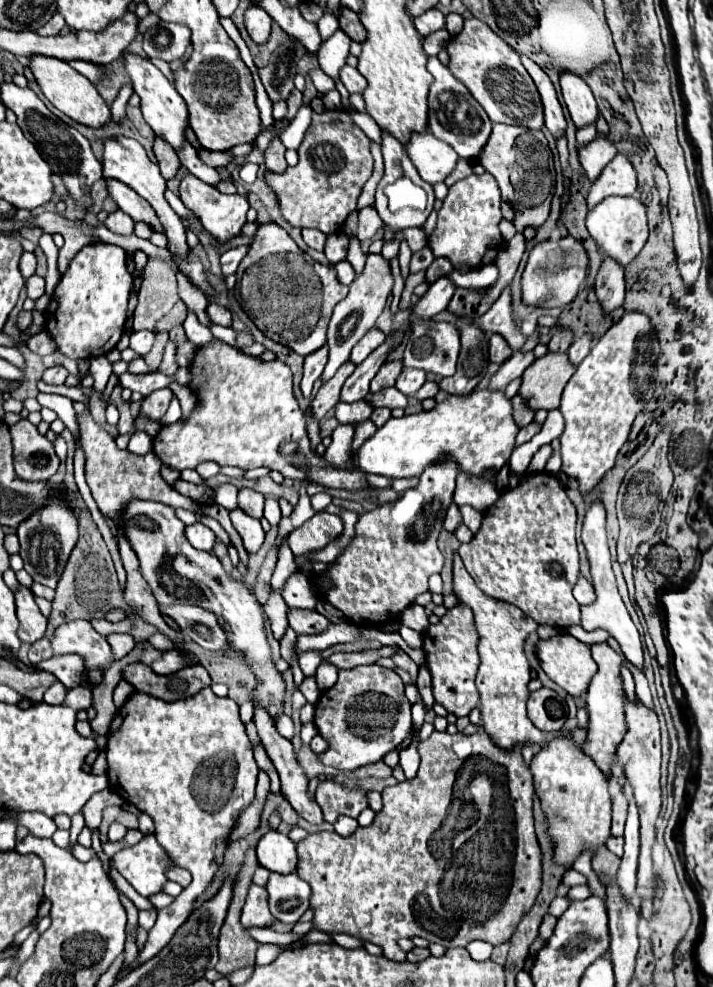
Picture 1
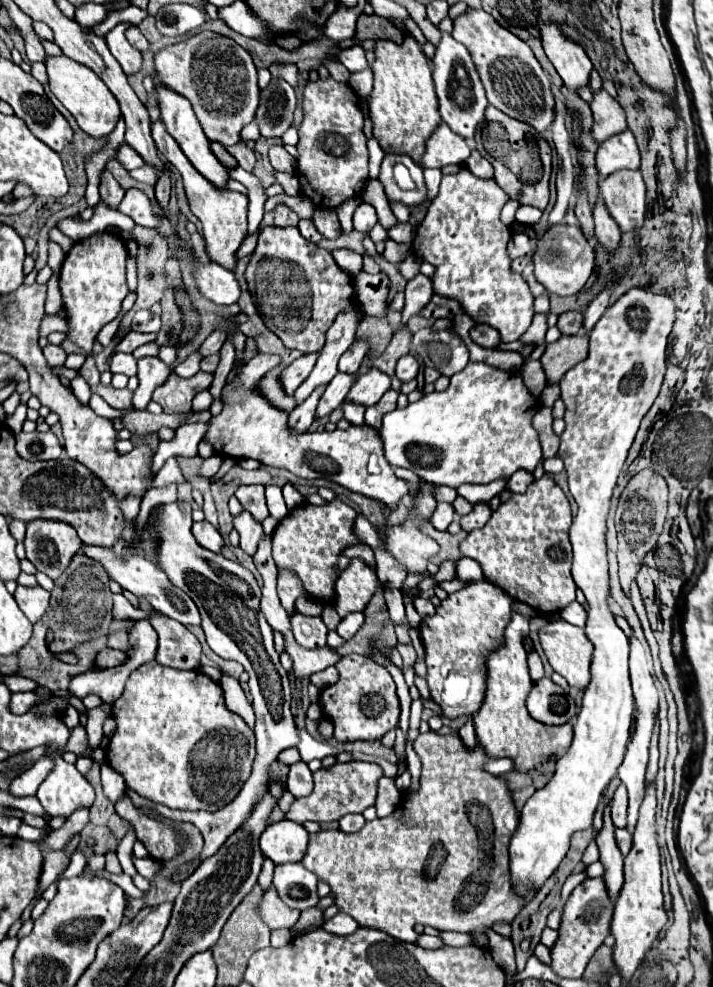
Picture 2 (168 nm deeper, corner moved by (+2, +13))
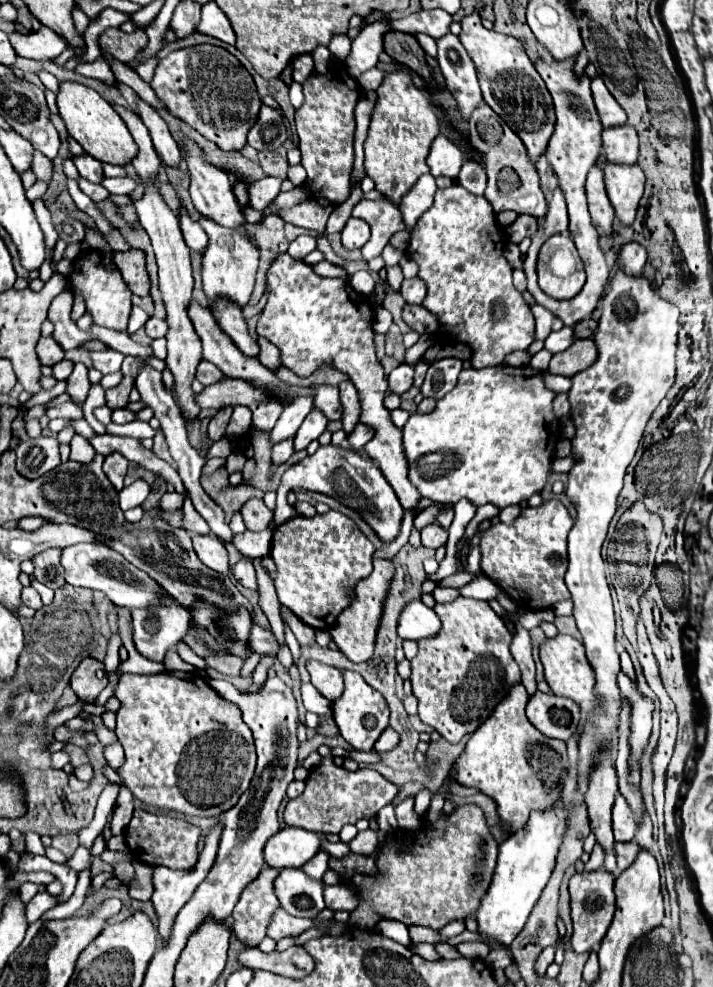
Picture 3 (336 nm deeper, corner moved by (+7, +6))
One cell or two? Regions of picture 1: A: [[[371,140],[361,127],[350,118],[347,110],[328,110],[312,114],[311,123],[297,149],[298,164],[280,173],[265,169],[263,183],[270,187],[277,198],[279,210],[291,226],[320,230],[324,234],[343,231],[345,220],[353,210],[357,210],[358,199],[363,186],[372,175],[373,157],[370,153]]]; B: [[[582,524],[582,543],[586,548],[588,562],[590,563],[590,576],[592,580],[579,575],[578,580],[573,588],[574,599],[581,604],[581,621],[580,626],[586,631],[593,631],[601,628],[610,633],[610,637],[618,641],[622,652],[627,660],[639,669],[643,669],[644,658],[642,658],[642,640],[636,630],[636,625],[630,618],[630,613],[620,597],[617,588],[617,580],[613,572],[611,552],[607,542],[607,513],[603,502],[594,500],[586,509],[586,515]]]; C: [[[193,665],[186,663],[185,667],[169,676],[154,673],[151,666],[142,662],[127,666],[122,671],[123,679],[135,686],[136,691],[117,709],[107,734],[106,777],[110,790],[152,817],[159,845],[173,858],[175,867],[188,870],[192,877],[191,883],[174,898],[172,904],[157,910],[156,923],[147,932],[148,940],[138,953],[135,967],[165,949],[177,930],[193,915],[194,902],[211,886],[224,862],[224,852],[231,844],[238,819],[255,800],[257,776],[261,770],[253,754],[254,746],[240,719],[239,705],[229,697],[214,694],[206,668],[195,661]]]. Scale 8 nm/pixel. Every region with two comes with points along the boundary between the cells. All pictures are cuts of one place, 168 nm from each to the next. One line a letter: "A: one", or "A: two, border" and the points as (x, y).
A: one
B: two, border (591, 580), (590, 583), (595, 595), (594, 601), (581, 605)
C: two, border (209, 687), (203, 687), (189, 697), (173, 701), (166, 701), (149, 693), (136, 691)

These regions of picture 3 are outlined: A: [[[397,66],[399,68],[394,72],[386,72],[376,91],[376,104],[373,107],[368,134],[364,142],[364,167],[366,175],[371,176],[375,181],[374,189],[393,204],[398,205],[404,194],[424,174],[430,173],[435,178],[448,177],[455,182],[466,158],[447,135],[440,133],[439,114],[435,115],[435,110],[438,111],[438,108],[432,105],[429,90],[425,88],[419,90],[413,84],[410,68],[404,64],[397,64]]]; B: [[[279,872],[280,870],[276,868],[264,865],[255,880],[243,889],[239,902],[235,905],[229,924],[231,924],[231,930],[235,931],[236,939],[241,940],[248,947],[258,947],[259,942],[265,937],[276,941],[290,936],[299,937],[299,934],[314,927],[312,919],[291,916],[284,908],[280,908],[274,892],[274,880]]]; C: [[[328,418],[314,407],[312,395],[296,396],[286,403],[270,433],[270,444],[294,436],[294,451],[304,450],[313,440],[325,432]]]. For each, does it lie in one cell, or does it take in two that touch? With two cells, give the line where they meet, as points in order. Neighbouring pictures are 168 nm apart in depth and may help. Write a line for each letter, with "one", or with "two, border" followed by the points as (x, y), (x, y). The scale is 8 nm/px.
A: two, border (440, 133), (430, 143), (426, 155), (426, 164), (430, 172)
B: two, border (279, 907), (270, 916), (265, 929), (266, 936)
C: two, border (314, 407), (304, 417), (294, 435)

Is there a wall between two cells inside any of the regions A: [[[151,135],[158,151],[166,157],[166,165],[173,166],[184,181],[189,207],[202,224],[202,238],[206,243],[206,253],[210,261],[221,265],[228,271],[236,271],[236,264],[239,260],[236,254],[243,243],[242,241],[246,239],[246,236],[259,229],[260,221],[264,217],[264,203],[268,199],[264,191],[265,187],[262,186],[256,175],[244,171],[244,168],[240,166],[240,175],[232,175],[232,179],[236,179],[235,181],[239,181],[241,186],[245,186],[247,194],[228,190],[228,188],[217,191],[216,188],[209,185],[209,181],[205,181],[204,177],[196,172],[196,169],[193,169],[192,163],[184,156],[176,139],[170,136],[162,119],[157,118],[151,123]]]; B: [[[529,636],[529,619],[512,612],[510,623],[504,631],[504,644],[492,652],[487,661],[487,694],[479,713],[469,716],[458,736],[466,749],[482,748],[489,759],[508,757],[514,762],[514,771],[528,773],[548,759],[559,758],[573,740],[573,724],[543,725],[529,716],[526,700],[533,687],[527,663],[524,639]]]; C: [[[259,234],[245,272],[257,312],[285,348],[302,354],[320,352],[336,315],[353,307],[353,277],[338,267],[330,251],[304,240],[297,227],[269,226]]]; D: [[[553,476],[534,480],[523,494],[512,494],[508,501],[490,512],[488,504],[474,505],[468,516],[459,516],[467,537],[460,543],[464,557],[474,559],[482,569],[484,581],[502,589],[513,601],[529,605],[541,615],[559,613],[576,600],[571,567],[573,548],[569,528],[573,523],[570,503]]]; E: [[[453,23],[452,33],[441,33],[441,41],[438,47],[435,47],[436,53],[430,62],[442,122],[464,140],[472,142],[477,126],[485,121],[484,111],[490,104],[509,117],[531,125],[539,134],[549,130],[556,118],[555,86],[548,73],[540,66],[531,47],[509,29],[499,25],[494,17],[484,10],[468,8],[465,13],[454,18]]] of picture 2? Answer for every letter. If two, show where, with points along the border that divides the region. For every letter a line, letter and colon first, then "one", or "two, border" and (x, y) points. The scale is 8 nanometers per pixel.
A: two, border (247, 194), (248, 210), (246, 219), (249, 233)
B: two, border (473, 716), (472, 721), (477, 745)
C: one
D: two, border (490, 512), (488, 519), (482, 526), (467, 532)
E: two, border (450, 34), (463, 44), (470, 54), (482, 83), (486, 100), (489, 103)

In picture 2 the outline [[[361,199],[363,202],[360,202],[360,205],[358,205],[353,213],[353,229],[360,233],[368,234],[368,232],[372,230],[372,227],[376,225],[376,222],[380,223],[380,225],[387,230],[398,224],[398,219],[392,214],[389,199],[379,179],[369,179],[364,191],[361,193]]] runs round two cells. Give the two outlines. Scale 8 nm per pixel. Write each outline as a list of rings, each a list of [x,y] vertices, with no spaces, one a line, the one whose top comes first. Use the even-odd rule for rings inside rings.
[[[369,179],[361,193],[361,199],[373,205],[377,212],[377,223],[380,223],[384,229],[389,230],[398,224],[398,219],[392,214],[389,199],[379,179]]]
[[[360,202],[353,213],[353,229],[360,233],[368,234],[372,227],[378,222],[377,212],[373,205],[367,202]]]

